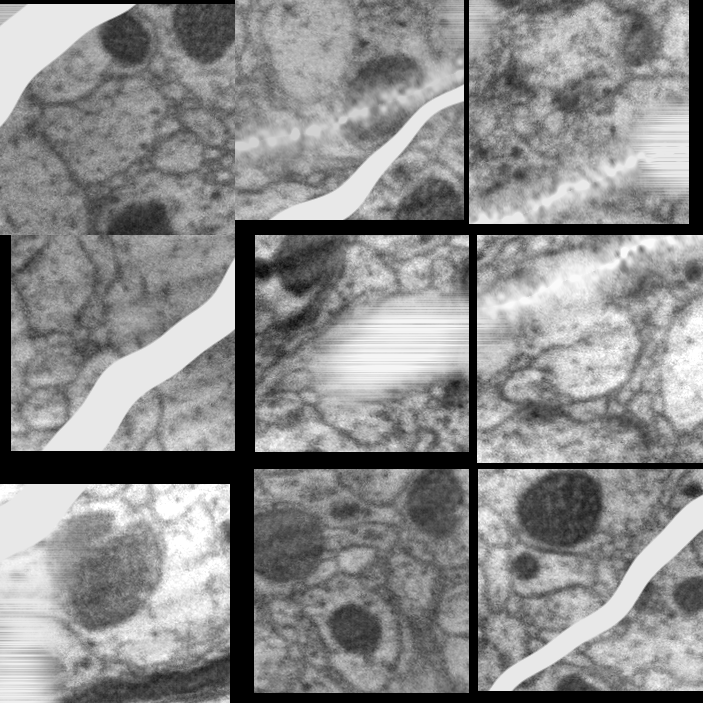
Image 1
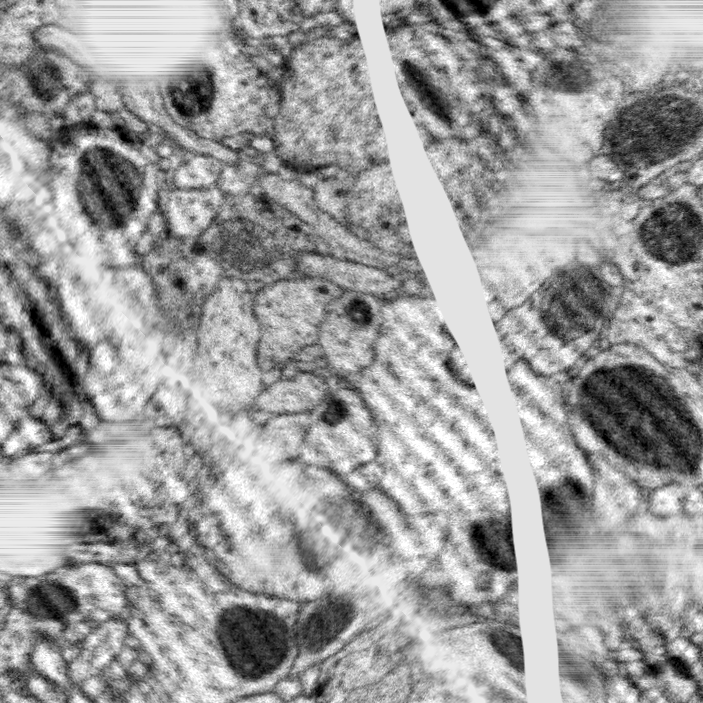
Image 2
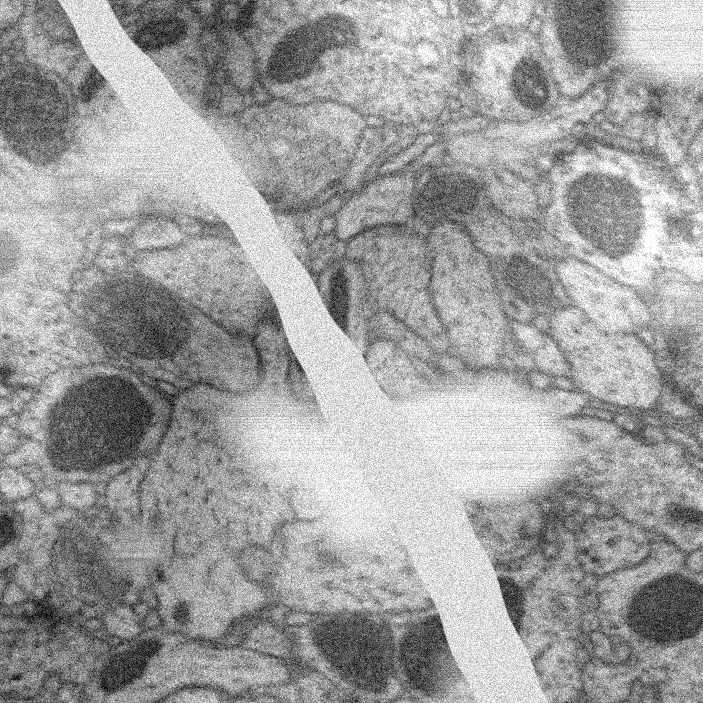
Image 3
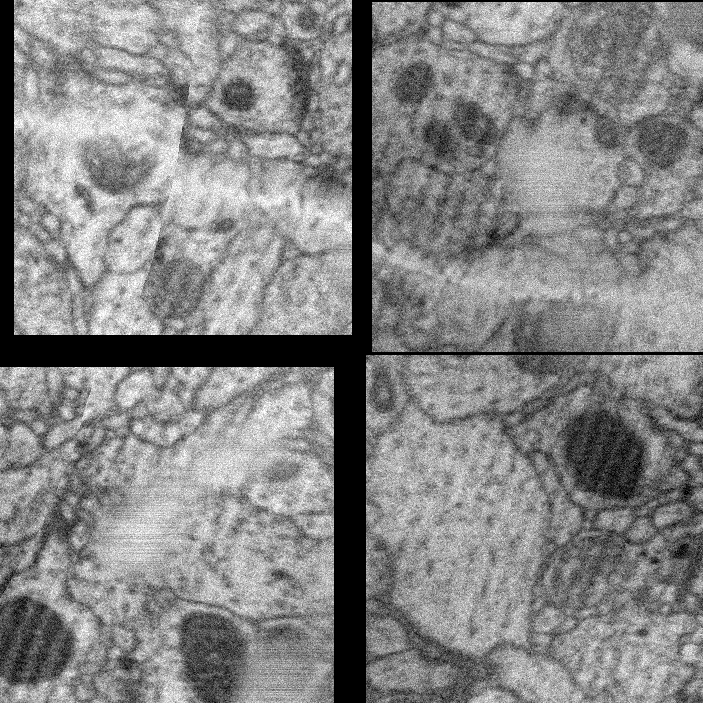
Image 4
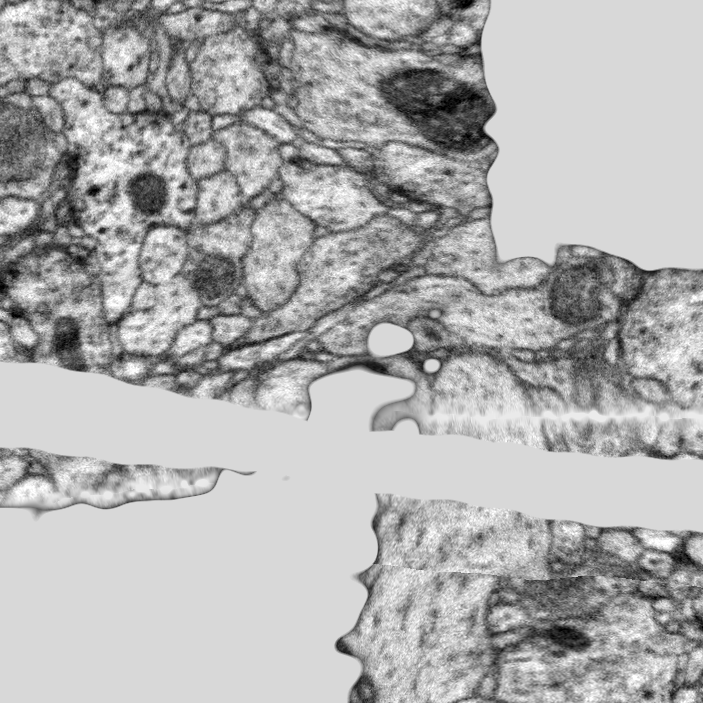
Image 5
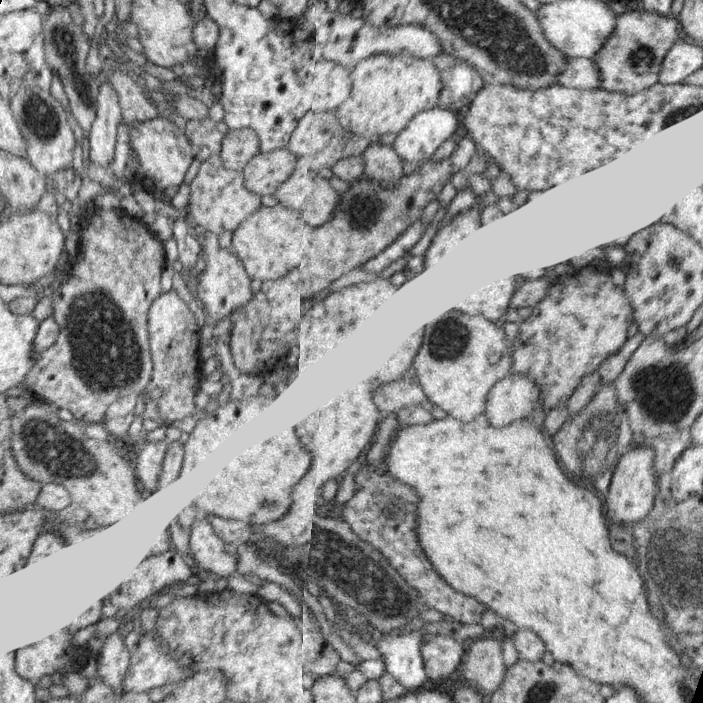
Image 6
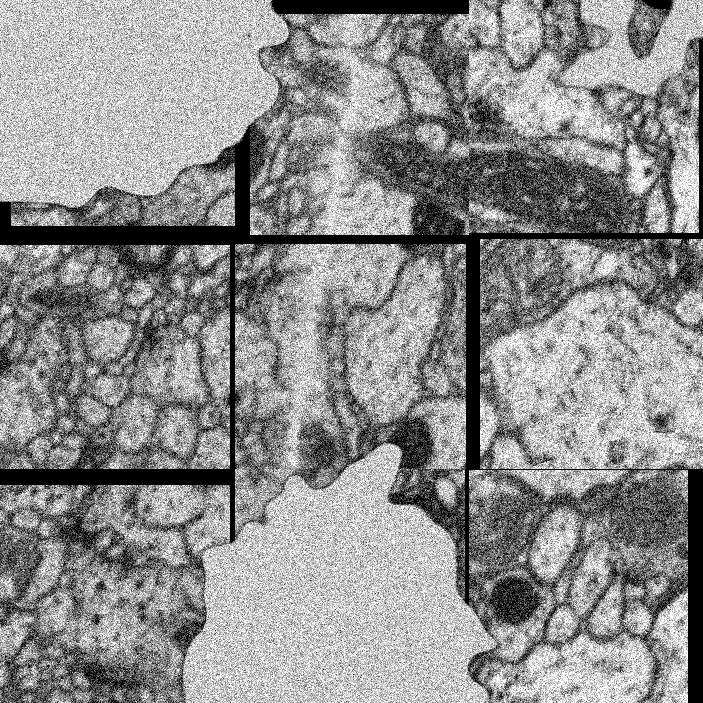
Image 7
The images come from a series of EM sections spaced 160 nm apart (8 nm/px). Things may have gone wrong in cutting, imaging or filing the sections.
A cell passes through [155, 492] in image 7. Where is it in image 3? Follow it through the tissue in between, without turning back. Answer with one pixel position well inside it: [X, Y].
[613, 306]

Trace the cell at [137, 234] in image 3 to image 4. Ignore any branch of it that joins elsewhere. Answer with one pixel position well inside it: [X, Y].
[565, 244]

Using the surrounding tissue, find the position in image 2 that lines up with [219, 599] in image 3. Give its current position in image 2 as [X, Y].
[445, 583]

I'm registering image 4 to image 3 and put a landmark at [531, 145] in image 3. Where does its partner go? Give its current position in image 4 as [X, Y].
[222, 149]

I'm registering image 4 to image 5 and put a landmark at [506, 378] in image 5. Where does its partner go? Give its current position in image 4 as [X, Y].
[474, 446]

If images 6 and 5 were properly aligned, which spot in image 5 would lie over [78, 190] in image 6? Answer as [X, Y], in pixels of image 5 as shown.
[299, 17]

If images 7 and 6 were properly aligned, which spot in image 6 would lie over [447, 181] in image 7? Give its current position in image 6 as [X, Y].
[253, 540]

